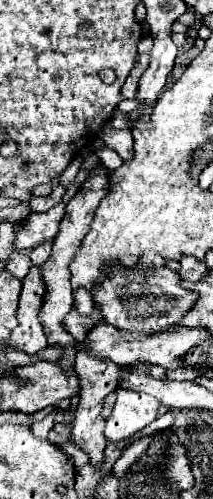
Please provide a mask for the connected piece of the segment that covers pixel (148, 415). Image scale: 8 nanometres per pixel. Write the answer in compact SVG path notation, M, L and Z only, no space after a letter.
M120 387L116 391L116 403L112 407L112 413L106 419L106 439L120 441L132 437L134 433L148 427L156 419L158 407L160 403L154 401L154 397Z

